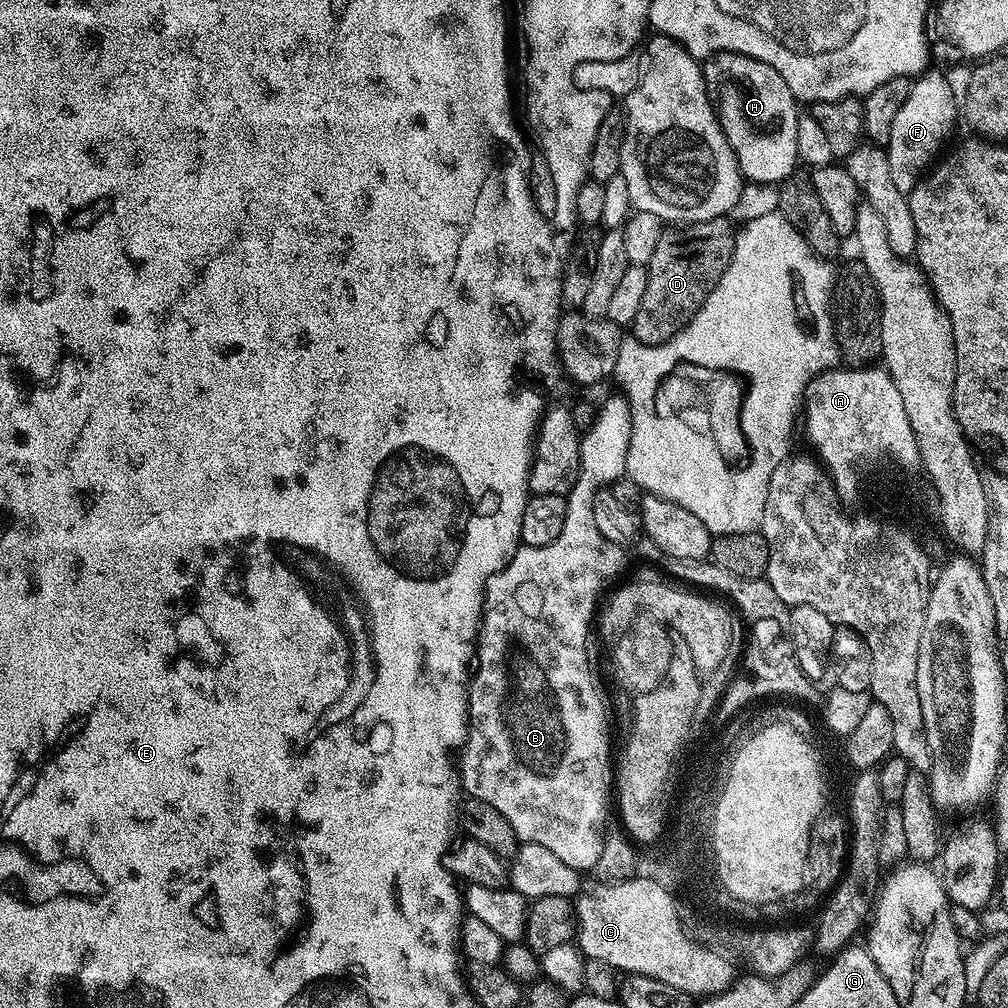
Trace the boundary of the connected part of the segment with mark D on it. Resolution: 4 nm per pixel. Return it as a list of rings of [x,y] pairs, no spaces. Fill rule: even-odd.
[[[719,216],[679,230],[661,231],[658,247],[647,264],[646,295],[630,325],[631,335],[643,344],[665,344],[688,327],[722,274],[730,266],[737,229],[731,219]]]

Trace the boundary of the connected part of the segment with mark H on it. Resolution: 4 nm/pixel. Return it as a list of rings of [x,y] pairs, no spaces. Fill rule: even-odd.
[[[717,52],[703,61],[702,67],[708,96],[712,99],[716,117],[726,134],[726,142],[730,142],[734,150],[741,177],[754,184],[783,185],[793,175],[791,172],[795,170],[796,164],[801,163],[798,154],[798,118],[802,112],[796,109],[798,101],[790,86],[786,86],[786,78],[782,78],[774,66],[766,66],[766,62],[758,62],[737,52]]]

